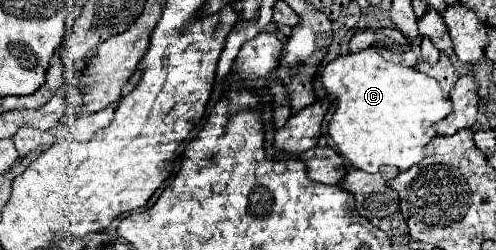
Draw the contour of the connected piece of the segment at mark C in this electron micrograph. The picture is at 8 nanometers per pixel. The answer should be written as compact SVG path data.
M374 50L344 54L326 64L322 84L336 106L328 124L328 134L350 162L350 168L378 172L380 166L408 170L424 160L424 148L436 138L434 124L452 112L450 96L440 84L414 68L404 68L384 60Z

